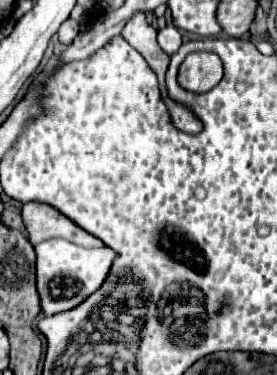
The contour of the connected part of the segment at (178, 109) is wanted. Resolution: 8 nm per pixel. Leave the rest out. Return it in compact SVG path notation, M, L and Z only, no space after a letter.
M162 98L162 100L164 100L164 104L166 104L168 112L170 112L172 124L178 126L178 130L188 132L188 134L198 134L202 130L202 124L196 120L196 116L192 116L184 106L178 106L170 98Z

